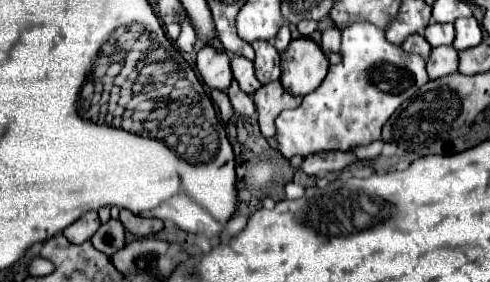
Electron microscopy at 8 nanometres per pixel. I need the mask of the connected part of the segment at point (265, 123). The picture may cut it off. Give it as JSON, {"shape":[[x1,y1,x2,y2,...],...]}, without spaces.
{"shape":[[279,81,261,85,255,91,255,107,259,111,259,127,265,139,271,139,275,135,275,117,285,109,295,109,301,105,299,95,291,95,283,89]]}

